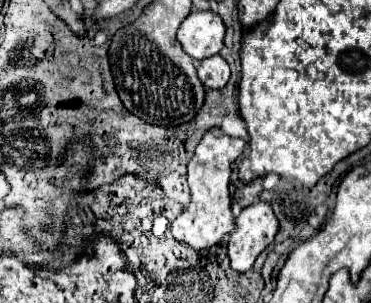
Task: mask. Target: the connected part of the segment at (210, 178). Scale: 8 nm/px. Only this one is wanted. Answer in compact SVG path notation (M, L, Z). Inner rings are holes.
M209 128L195 148L193 158L187 164L187 184L191 188L191 202L183 212L171 222L171 234L175 240L195 248L205 250L221 242L221 238L235 228L235 218L231 212L231 164L241 158L245 150L243 138L231 138L221 128Z

